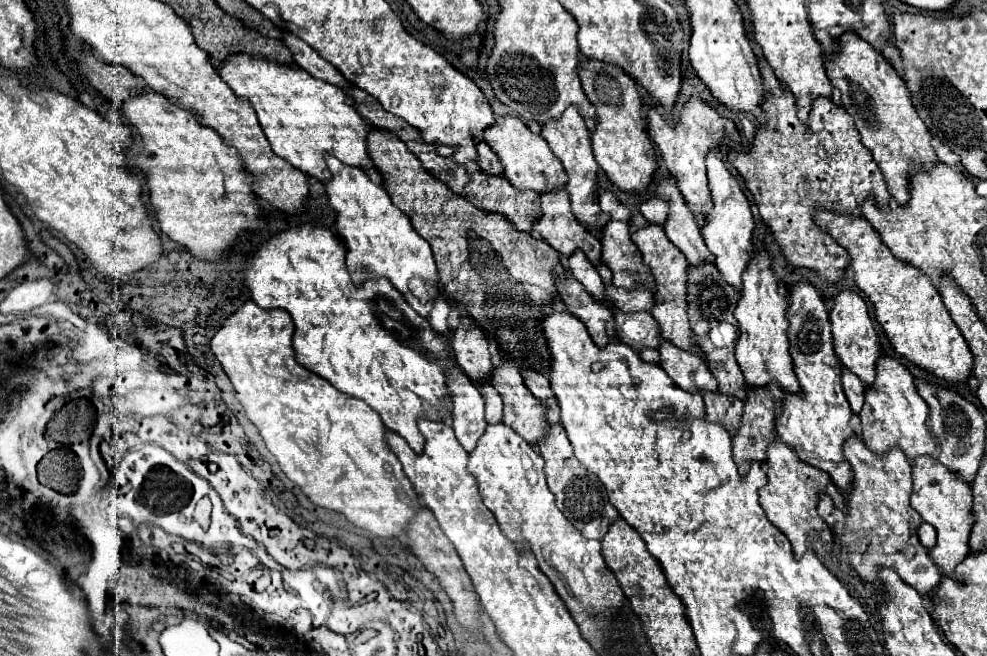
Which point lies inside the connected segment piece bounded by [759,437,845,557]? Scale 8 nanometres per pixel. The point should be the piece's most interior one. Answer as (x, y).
(790, 499)

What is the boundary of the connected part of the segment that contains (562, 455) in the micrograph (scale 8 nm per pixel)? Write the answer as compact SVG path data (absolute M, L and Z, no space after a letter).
M549 423L545 437L539 441L539 453L545 459L545 475L549 489L557 497L557 507L563 511L563 515L587 537L587 539L603 539L609 525L619 517L617 509L609 503L605 487L601 487L601 481L591 471L585 471L573 457L569 439L565 435L565 429L559 423Z

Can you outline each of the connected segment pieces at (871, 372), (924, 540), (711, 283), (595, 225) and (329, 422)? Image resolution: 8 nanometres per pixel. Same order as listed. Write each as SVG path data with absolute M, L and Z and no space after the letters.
M841 289L833 299L833 309L829 313L829 319L831 319L831 331L835 333L833 349L837 357L865 385L871 385L875 379L875 359L879 355L879 341L877 341L877 333L867 311L867 303L857 293L849 289Z
M921 523L921 527L919 527L919 541L921 541L921 545L929 549L929 547L935 545L935 539L937 539L935 529L929 523Z
M701 263L699 267L687 267L687 313L689 321L729 321L735 323L733 309L737 307L739 295L735 287L725 285L721 271L715 263Z
M567 107L565 113L559 119L551 119L551 123L545 123L541 129L541 135L549 143L551 151L557 155L557 159L563 163L567 173L567 193L571 197L571 209L573 215L587 227L587 229L603 229L609 215L605 215L597 203L597 173L599 165L591 151L591 135L585 125L585 119L579 115L577 107Z
M251 299L225 319L209 341L209 349L229 375L237 399L247 417L257 425L267 449L277 457L283 473L301 487L311 503L343 513L353 525L371 531L377 537L405 541L405 525L419 505L397 455L385 443L385 425L381 417L361 399L337 391L327 379L313 375L295 363L293 355L293 319L287 311L263 311Z

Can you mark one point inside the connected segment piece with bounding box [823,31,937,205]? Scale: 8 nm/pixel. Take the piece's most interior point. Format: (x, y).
(871, 90)

